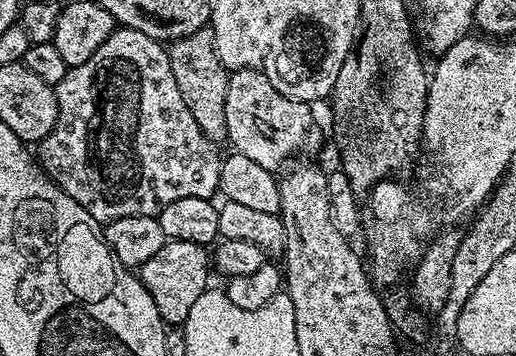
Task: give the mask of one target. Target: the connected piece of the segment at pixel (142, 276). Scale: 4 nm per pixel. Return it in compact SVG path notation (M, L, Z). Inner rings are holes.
M165 241L164 247L146 264L138 268L140 283L154 296L154 305L158 307L158 316L172 328L183 327L186 316L190 316L190 307L198 301L198 296L209 289L208 270L210 274L209 247L190 244L189 242Z

